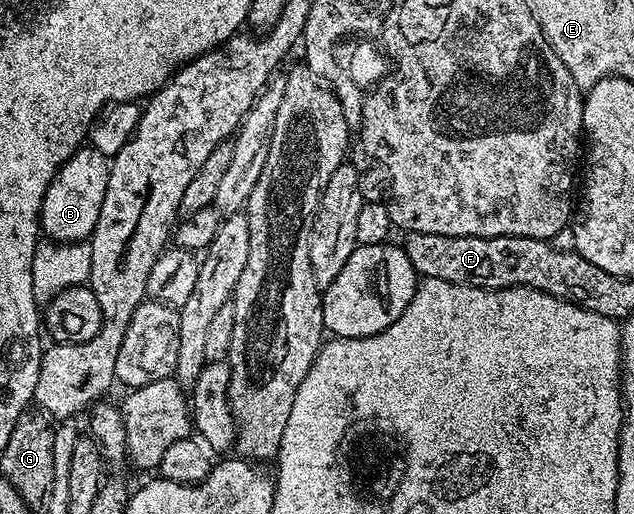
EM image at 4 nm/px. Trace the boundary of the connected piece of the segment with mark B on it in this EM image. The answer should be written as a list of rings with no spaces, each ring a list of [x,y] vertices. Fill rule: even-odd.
[[[95,149],[76,151],[61,165],[46,189],[40,210],[40,226],[49,240],[75,243],[91,236],[98,221],[98,209],[102,209],[102,197],[106,197],[109,166],[109,156],[99,155]]]

